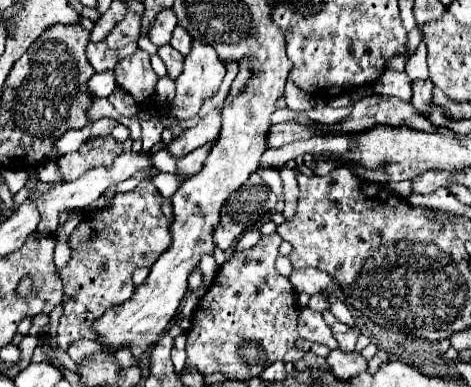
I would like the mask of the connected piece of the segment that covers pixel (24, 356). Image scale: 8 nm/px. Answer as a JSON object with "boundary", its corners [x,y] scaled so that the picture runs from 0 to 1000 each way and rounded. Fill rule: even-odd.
{"boundary":[[[55,866],[55,871],[42,881],[42,891],[38,891],[38,902],[42,902],[42,938],[47,938],[51,948],[64,943],[64,922],[68,922],[76,891],[81,891],[81,871],[68,871],[68,866]]]}

